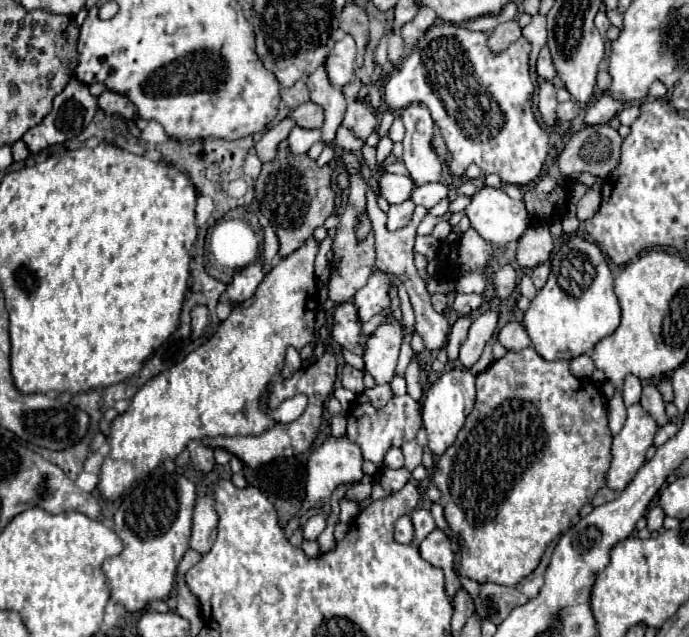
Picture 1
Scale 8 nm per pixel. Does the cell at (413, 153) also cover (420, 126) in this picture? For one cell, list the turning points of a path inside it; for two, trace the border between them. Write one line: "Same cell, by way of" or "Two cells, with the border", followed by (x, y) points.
Same cell, by way of (428, 135)

